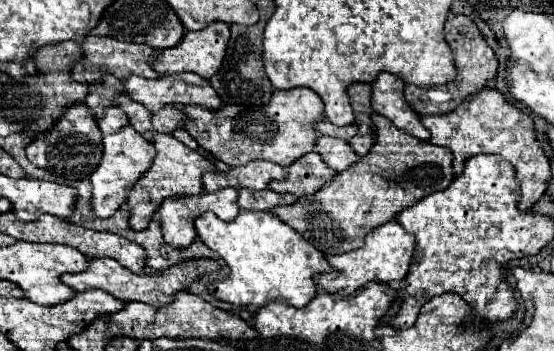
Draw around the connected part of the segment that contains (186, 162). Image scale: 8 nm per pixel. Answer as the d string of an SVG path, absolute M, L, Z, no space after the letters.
M154 134L154 146L156 146L156 158L150 170L144 174L146 178L140 178L136 186L130 190L128 206L130 206L130 228L132 230L146 230L152 216L156 214L158 206L168 196L190 196L190 194L202 194L202 174L204 172L216 172L216 166L202 154L190 150L180 140L176 140L172 134Z

